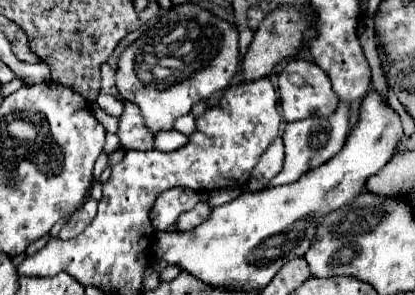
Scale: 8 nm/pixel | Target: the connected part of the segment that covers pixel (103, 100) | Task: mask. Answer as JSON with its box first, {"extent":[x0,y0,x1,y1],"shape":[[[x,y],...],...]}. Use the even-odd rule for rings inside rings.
{"extent":[97,95,123,117],"shape":[[[99,95],[97,97],[97,105],[105,111],[105,113],[109,113],[109,115],[113,115],[113,117],[121,117],[121,113],[123,113],[123,101],[119,101],[119,99],[115,99],[113,95]]]}

